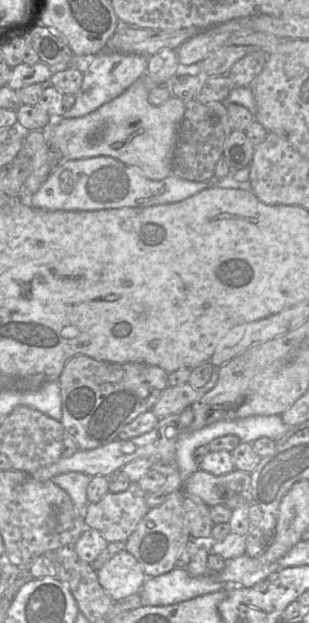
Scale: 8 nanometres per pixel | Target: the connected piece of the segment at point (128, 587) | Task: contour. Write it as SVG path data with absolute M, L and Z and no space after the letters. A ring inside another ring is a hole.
M127 550L111 557L97 575L103 589L115 601L139 593L148 578L142 565Z

